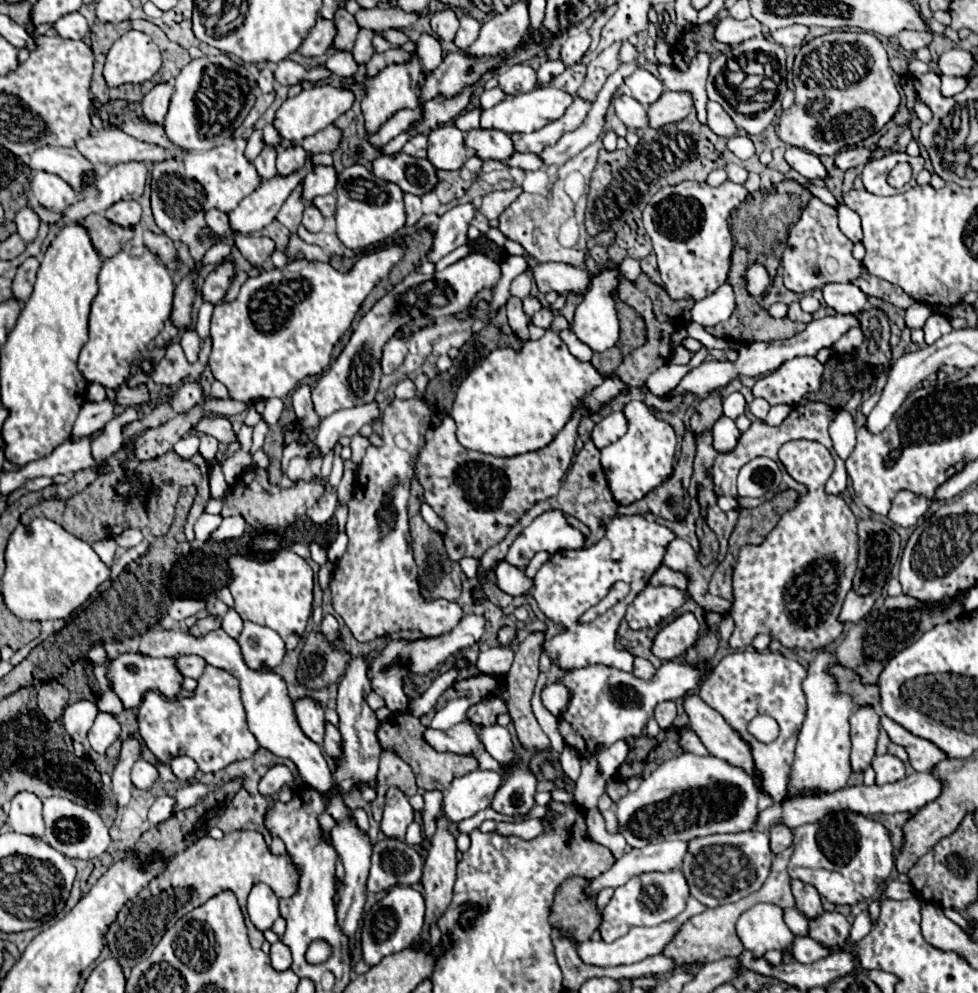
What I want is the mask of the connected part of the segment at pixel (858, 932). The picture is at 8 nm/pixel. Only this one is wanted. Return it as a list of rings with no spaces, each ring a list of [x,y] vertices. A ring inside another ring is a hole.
[[[860,912],[852,924],[852,932],[850,932],[850,940],[852,942],[860,942],[868,932],[872,930],[872,924],[870,924],[870,916],[868,912]]]

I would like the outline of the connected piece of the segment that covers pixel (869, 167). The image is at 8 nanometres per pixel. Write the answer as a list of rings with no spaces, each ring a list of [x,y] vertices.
[[[890,152],[882,158],[870,160],[862,170],[862,182],[866,190],[872,194],[880,194],[880,196],[894,196],[898,190],[886,182],[886,176],[904,158],[922,158],[922,156],[910,156],[906,152]]]

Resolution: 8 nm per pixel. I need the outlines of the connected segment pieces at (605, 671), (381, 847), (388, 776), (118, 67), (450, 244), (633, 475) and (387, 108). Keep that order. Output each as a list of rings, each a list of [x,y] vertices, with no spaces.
[[[668,660],[664,662],[652,680],[636,678],[634,674],[594,664],[580,670],[566,672],[560,680],[564,686],[570,688],[570,702],[568,708],[560,716],[560,732],[564,742],[574,746],[580,756],[590,754],[598,746],[610,746],[616,740],[632,740],[644,732],[644,726],[650,716],[654,716],[654,706],[664,700],[678,700],[694,690],[702,680],[708,678],[710,664],[686,664]]]
[[[384,838],[372,846],[368,892],[382,892],[396,884],[416,884],[422,878],[422,858],[414,848],[396,838]]]
[[[380,750],[380,772],[378,772],[378,798],[372,802],[372,816],[374,820],[380,822],[384,808],[384,796],[390,786],[400,788],[406,796],[411,797],[416,794],[416,780],[412,774],[412,768],[396,756],[392,750]]]
[[[138,30],[120,36],[106,54],[104,80],[110,88],[122,84],[142,84],[162,66],[162,54],[154,40]]]
[[[460,204],[456,208],[448,210],[440,218],[440,224],[434,232],[432,248],[428,252],[430,262],[438,262],[442,256],[450,254],[452,250],[456,250],[458,246],[468,242],[466,230],[472,224],[476,212],[478,212],[478,208],[474,204]]]
[[[640,400],[628,402],[624,414],[628,418],[626,436],[602,448],[602,466],[608,474],[608,484],[618,504],[636,502],[644,498],[644,494],[660,486],[664,480],[668,480],[674,470],[674,448],[676,448],[676,434],[672,432],[670,424],[658,420],[646,408],[644,402]]]
[[[412,54],[412,62],[408,64],[392,64],[386,70],[382,70],[376,78],[366,80],[366,98],[362,100],[362,112],[364,112],[364,128],[366,132],[376,132],[392,112],[400,112],[400,108],[416,108],[416,92],[418,92],[418,76],[420,76],[420,60],[416,54]]]

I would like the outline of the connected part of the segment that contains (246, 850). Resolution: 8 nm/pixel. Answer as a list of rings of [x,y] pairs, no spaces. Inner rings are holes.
[[[238,830],[232,834],[224,834],[222,840],[204,836],[196,844],[188,846],[184,852],[168,860],[164,872],[160,872],[160,876],[156,876],[156,880],[152,880],[148,888],[142,888],[136,898],[124,904],[124,908],[112,922],[112,928],[108,928],[106,932],[106,946],[110,948],[110,956],[122,968],[124,964],[134,966],[140,960],[146,960],[168,926],[226,888],[238,896],[240,908],[242,912],[246,912],[246,896],[258,882],[270,884],[276,894],[290,898],[298,888],[298,870],[288,854],[274,856],[258,832]]]

